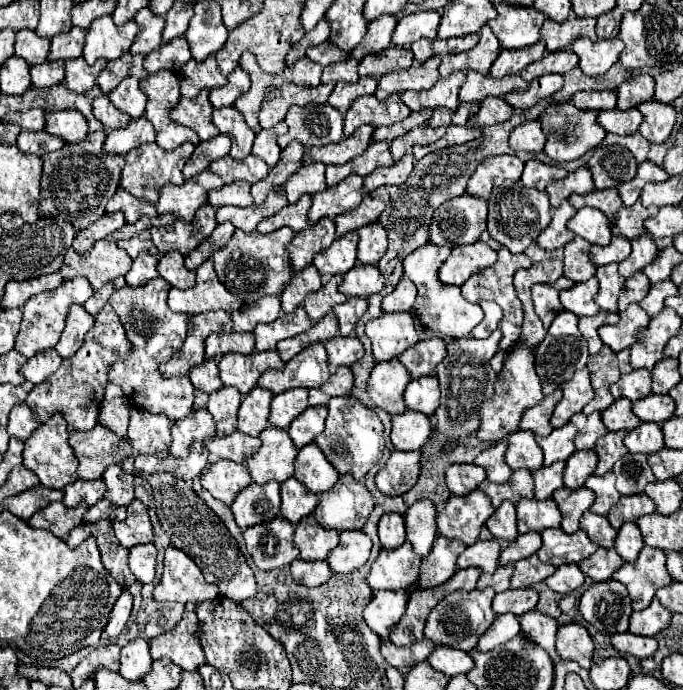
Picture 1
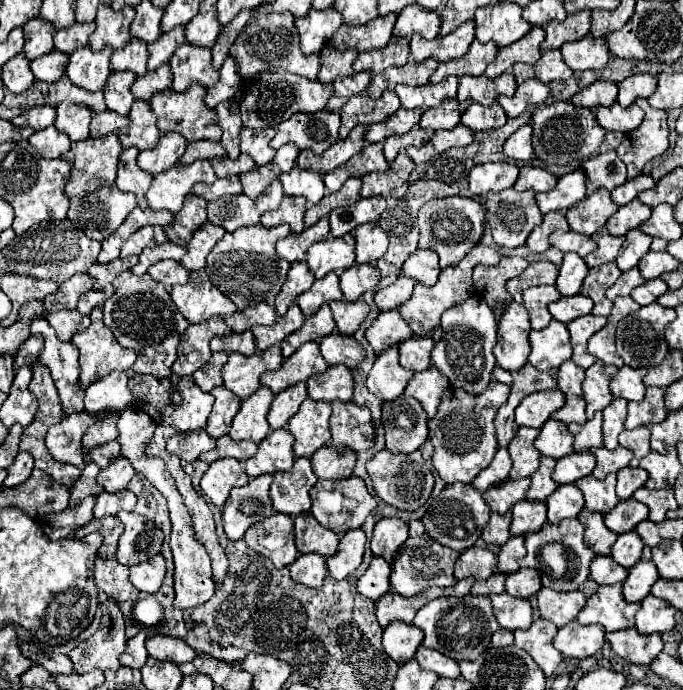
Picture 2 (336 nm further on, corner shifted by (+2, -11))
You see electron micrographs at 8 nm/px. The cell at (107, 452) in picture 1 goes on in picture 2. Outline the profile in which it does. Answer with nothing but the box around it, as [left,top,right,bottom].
[82,413,118,457]

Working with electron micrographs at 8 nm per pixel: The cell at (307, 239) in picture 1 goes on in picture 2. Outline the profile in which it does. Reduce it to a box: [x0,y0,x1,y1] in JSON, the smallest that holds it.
[276,217,330,263]

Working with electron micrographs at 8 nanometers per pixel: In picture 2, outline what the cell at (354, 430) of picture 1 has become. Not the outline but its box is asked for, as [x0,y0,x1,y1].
[330,401,374,453]

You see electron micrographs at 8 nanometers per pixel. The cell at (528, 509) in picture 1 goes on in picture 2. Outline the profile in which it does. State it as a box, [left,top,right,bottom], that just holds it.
[510,501,546,535]

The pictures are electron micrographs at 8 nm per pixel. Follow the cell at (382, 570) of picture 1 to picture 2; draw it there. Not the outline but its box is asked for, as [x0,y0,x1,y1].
[358,557,390,601]

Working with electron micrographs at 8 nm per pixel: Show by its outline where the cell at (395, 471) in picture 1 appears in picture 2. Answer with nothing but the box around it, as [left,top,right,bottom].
[366,451,434,511]

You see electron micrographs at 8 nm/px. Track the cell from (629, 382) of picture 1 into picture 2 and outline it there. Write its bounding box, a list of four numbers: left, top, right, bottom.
[610,367,646,401]

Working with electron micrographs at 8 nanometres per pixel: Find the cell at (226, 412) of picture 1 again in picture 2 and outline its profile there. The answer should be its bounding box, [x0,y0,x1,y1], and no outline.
[206,387,240,439]

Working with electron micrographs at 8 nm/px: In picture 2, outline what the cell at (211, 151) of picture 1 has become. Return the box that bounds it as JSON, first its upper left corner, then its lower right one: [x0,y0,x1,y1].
[180,141,226,165]

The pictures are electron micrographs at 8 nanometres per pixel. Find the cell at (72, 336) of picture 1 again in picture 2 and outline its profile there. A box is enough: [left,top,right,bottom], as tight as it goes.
[46,311,90,341]

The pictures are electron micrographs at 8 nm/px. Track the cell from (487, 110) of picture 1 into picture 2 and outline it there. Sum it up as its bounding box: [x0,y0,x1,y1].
[462,103,508,131]

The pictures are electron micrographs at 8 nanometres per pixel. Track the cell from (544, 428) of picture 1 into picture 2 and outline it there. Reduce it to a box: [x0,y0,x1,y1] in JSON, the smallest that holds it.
[516,389,564,429]

